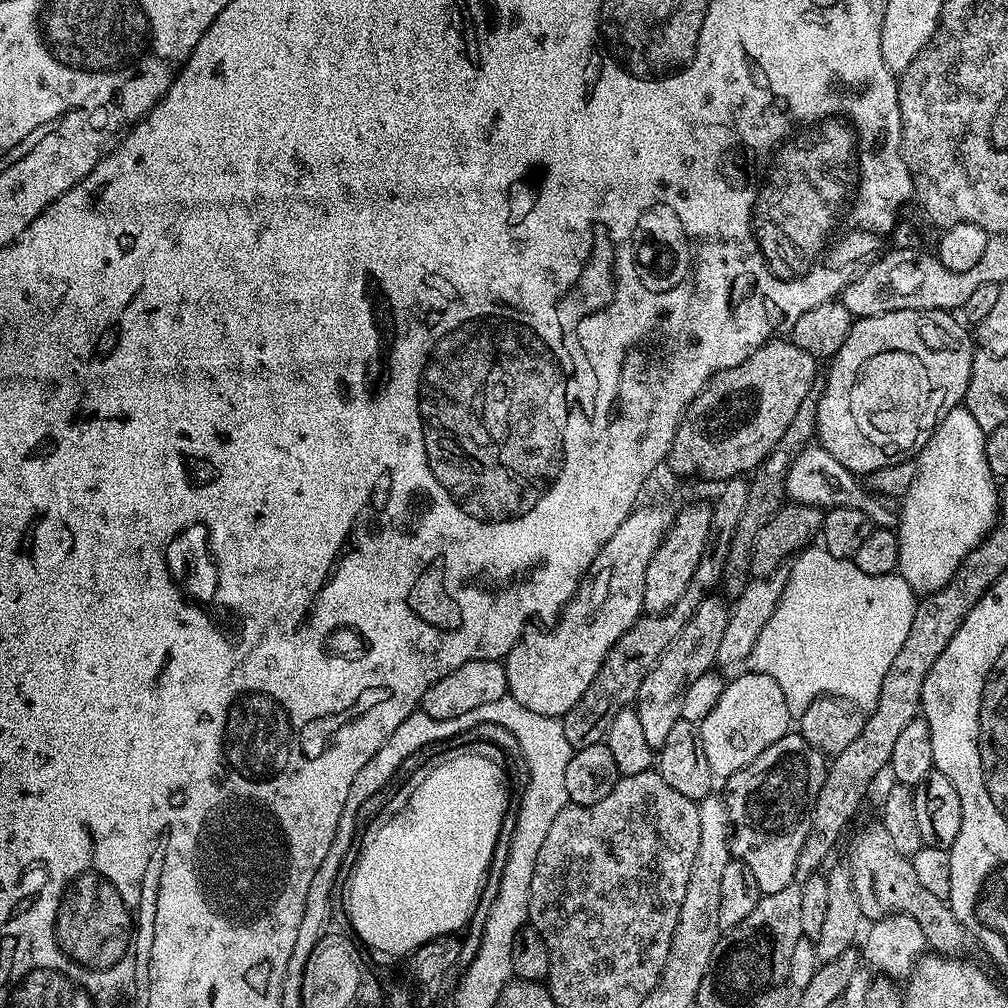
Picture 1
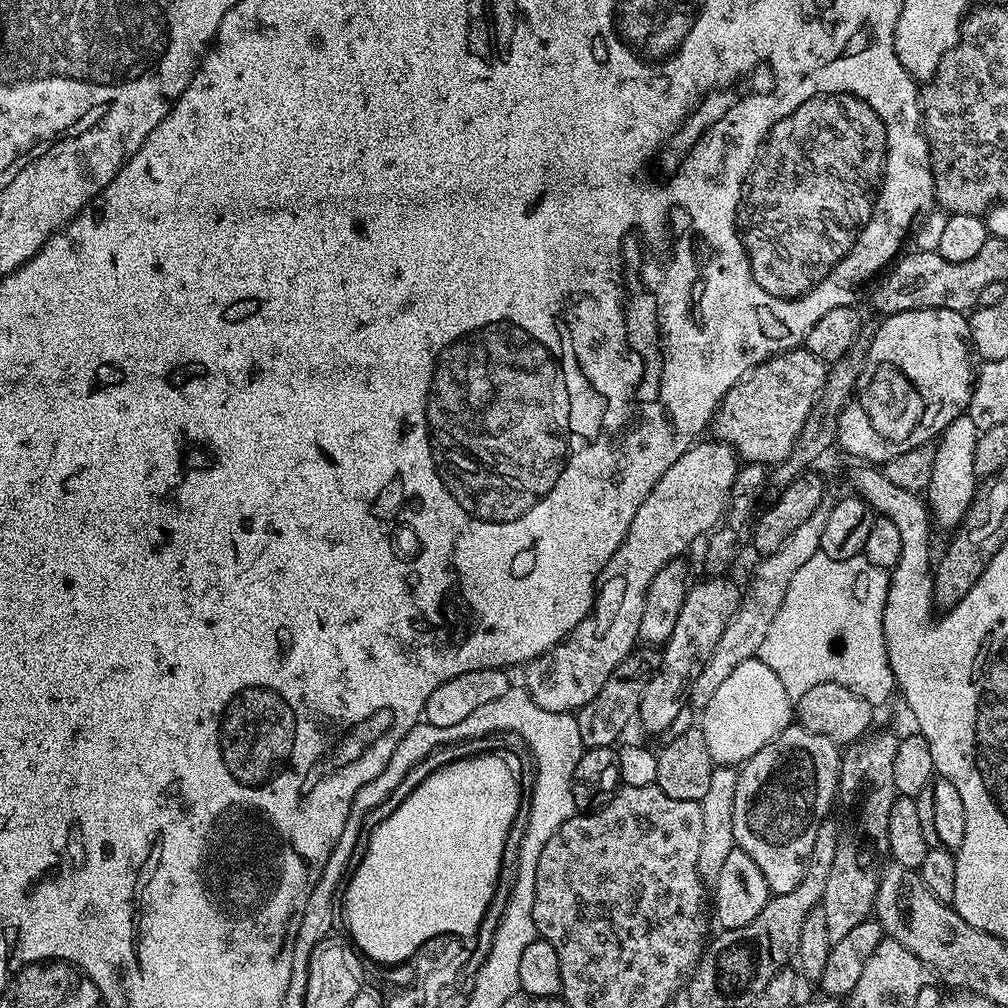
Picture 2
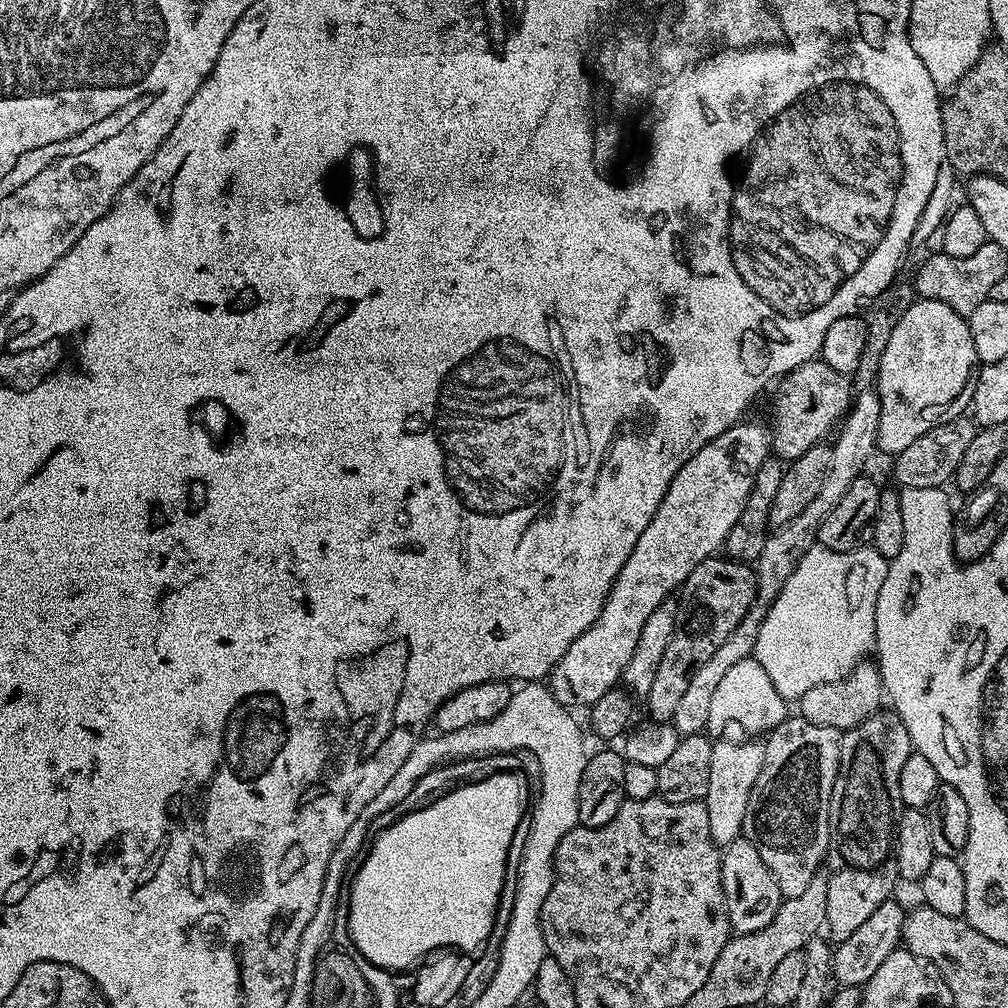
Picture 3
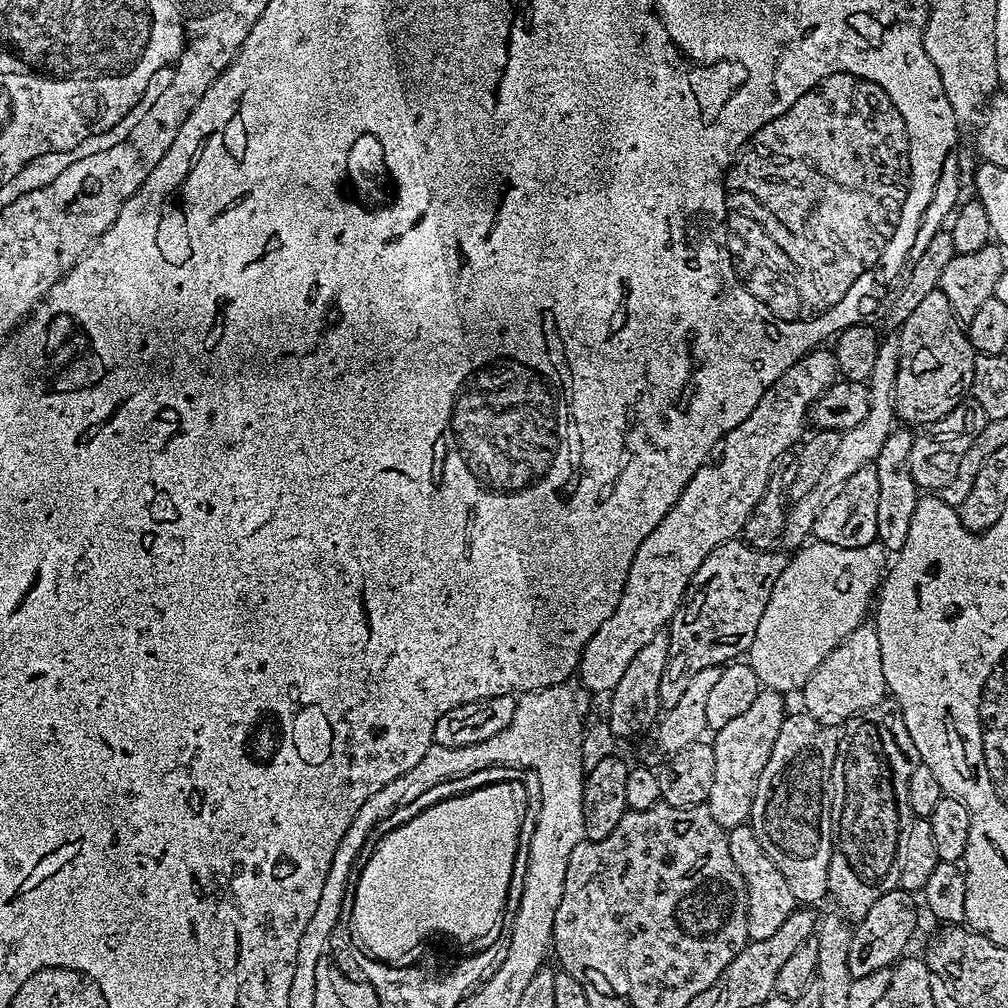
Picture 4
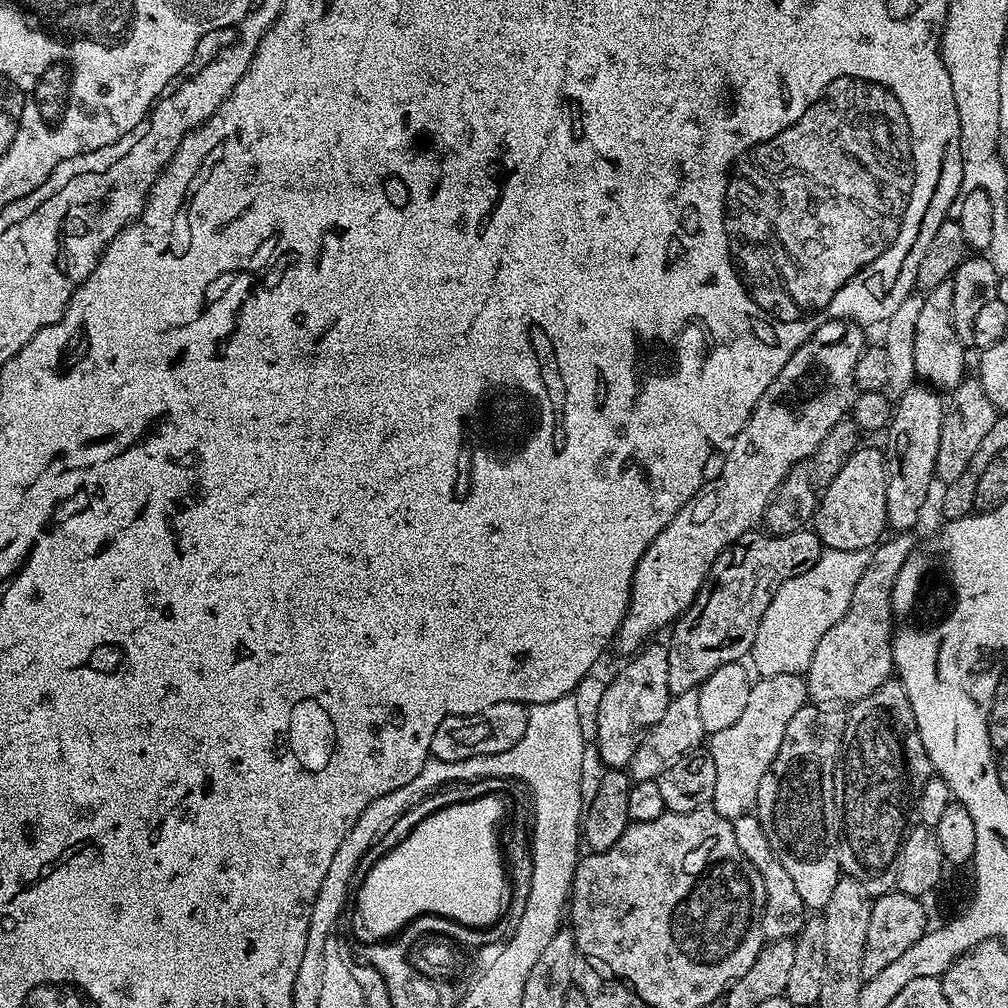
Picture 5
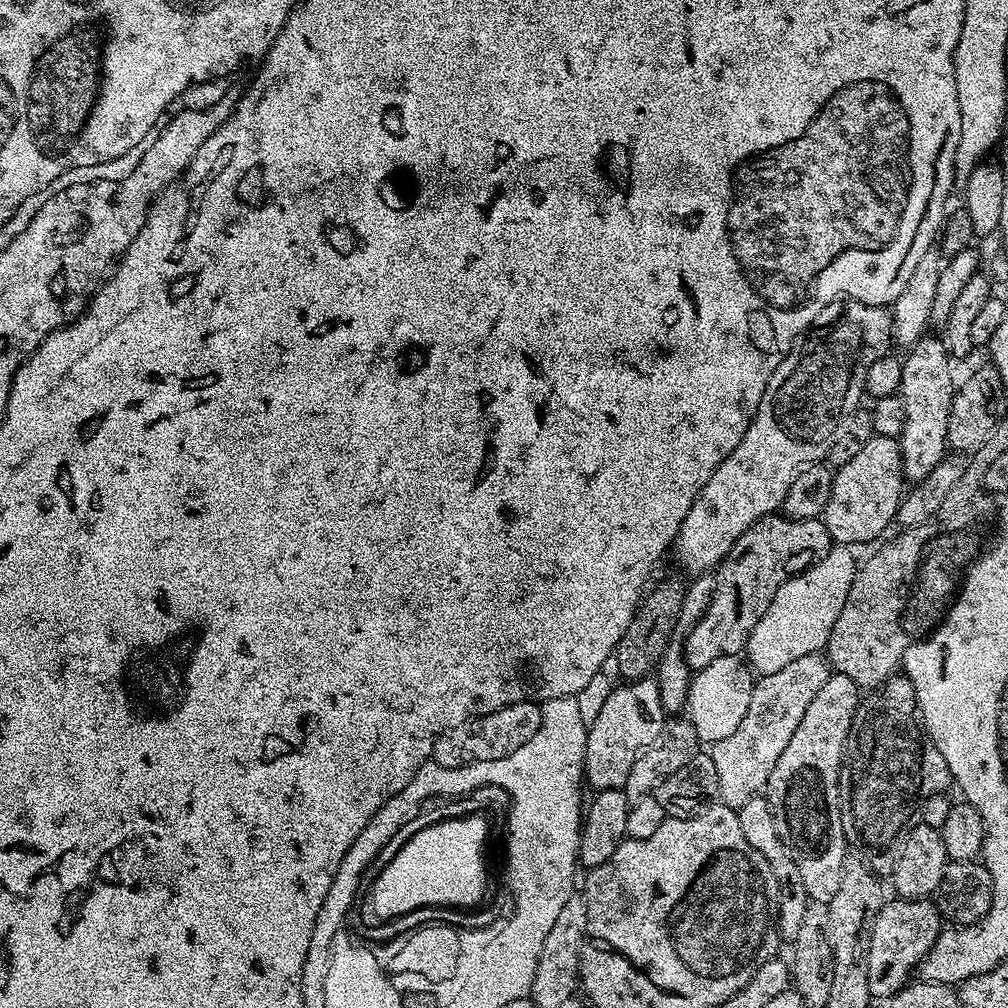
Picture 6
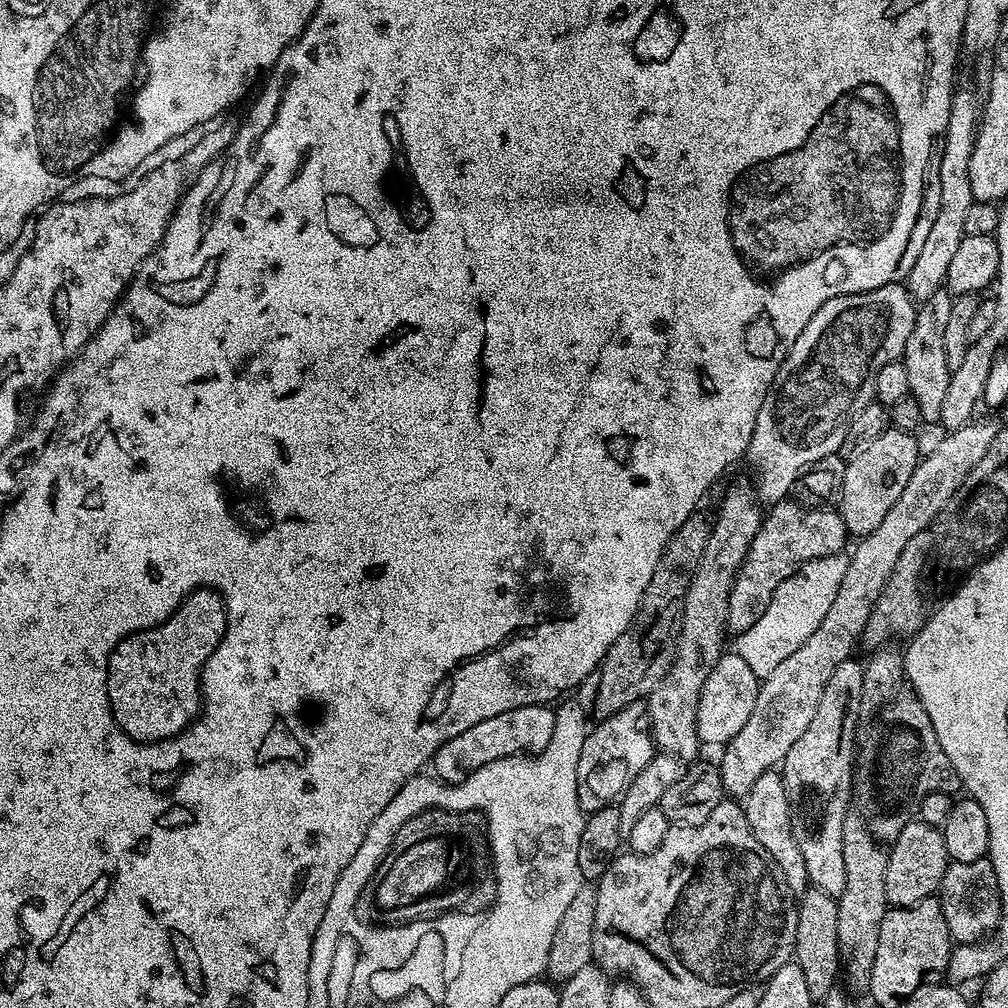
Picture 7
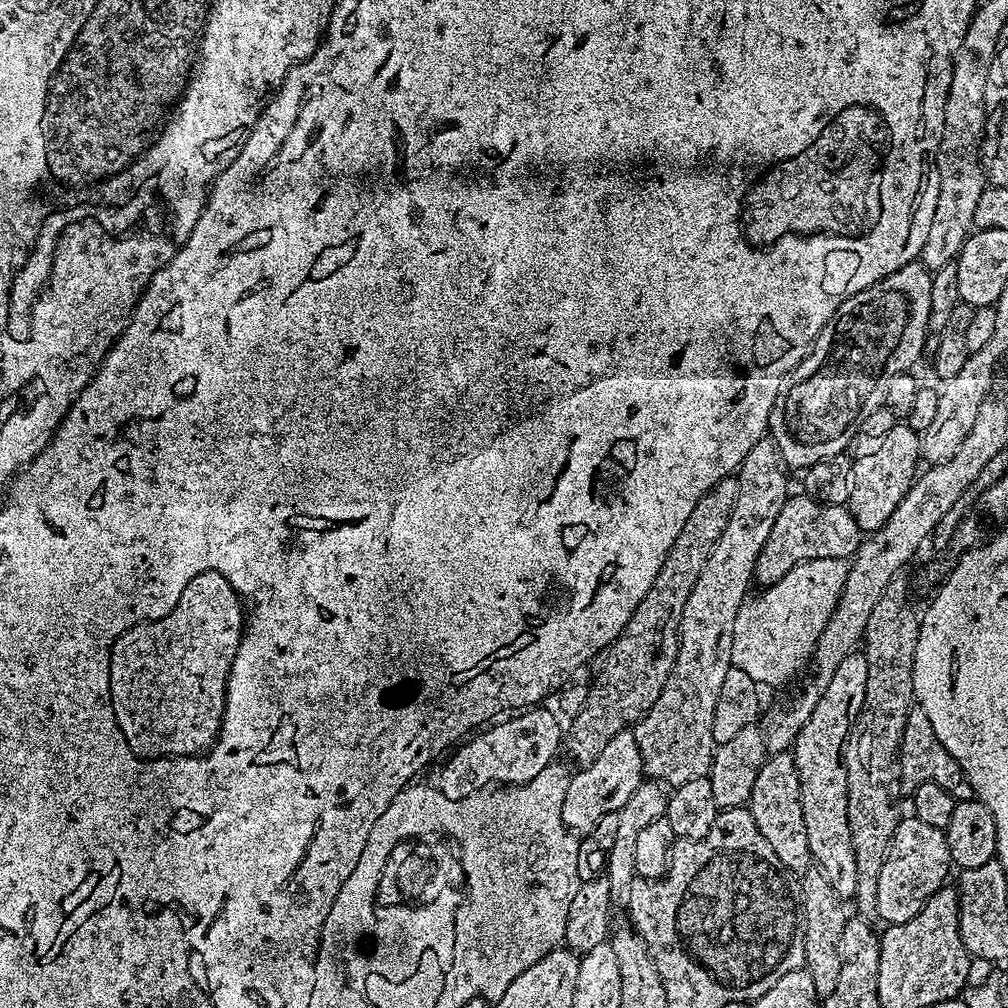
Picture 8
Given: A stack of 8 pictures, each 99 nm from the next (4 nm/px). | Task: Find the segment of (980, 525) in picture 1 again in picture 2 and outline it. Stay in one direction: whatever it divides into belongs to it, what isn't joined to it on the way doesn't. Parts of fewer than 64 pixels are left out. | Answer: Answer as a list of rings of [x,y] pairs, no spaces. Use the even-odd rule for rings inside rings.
[[[965,414],[944,428],[935,445],[934,474],[926,489],[926,503],[933,521],[937,525],[941,524],[942,527],[948,528],[947,530],[955,529],[959,525],[977,495],[978,477],[974,470],[974,446],[977,435],[978,430],[974,422]]]

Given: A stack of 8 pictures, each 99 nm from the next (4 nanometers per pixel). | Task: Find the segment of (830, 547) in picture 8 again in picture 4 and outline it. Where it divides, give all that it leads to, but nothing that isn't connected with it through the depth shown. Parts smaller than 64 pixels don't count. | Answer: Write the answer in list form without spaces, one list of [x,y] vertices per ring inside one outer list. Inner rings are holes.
[[[740,538],[722,542],[722,546],[706,554],[706,562],[702,562],[702,566],[698,566],[698,570],[693,574],[684,603],[672,616],[672,623],[667,629],[670,654],[666,658],[666,670],[662,670],[662,686],[658,686],[661,709],[667,710],[682,699],[686,686],[690,686],[690,678],[694,678],[698,670],[720,668],[747,653],[749,646],[754,642],[754,634],[758,631],[762,613],[766,611],[766,602],[770,602],[770,590],[774,590],[778,574],[782,574],[782,570],[788,564],[789,557],[783,554],[785,555],[780,550],[763,552],[751,548]]]

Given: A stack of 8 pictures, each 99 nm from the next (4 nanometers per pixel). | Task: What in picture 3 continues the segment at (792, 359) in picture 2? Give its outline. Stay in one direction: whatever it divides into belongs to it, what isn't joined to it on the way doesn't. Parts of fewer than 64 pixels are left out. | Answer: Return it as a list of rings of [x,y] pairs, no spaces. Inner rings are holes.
[[[819,358],[815,360],[807,360],[805,364],[803,364],[802,366],[798,366],[794,371],[787,372],[785,376],[780,377],[778,383],[775,385],[775,388],[776,388],[776,432],[774,428],[774,435],[771,437],[770,440],[770,448],[771,451],[775,453],[775,455],[779,457],[781,461],[784,462],[791,462],[793,460],[796,460],[802,454],[806,454],[806,450],[810,450],[812,447],[815,446],[815,444],[821,443],[821,441],[825,439],[824,435],[826,435],[827,432],[831,430],[832,423],[834,423],[833,424],[834,428],[834,425],[837,422],[843,421],[844,417],[847,416],[848,410],[849,408],[851,408],[852,401],[854,399],[854,385],[851,379],[849,379],[849,377],[845,375],[845,373],[839,372],[838,370],[834,370],[834,366],[826,366],[826,362]]]

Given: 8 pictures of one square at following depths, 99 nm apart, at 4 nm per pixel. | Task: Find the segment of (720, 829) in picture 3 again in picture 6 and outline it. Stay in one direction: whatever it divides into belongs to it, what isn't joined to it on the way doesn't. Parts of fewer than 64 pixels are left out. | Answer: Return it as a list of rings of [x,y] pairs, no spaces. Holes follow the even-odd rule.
[[[811,652],[774,674],[760,676],[753,683],[746,718],[742,718],[730,738],[722,738],[722,742],[710,748],[714,770],[718,770],[719,803],[738,810],[767,789],[774,762],[786,750],[794,730],[798,730],[798,722],[802,722],[802,714],[806,714],[829,674],[828,660],[820,652]]]

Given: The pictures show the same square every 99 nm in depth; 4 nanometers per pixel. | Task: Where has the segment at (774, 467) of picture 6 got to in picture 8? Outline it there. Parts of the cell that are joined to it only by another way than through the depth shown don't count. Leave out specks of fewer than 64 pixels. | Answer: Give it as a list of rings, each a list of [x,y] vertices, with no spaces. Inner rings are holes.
[[[904,262],[894,274],[846,298],[836,307],[826,326],[822,326],[822,330],[812,341],[807,356],[801,360],[797,368],[788,373],[788,377],[780,385],[780,393],[768,419],[770,439],[776,444],[781,461],[789,469],[792,467],[803,470],[819,460],[839,457],[843,453],[840,451],[843,448],[845,451],[851,445],[852,433],[868,395],[875,388],[877,391],[878,380],[876,384],[872,376],[883,377],[885,373],[895,374],[915,369],[915,364],[924,352],[924,335],[928,332],[928,319],[932,320],[934,316],[931,308],[932,277],[933,275],[926,271],[922,264]]]

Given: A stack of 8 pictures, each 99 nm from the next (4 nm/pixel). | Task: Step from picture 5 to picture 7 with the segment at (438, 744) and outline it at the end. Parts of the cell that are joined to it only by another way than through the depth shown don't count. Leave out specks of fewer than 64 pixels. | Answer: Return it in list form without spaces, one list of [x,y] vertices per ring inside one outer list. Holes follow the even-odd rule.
[[[546,704],[518,706],[518,710],[494,714],[494,718],[477,722],[475,726],[470,726],[470,730],[462,730],[462,734],[442,742],[442,746],[438,746],[430,761],[430,768],[433,768],[431,771],[445,784],[459,784],[465,776],[495,760],[538,753],[545,748],[554,734],[555,717],[555,711]]]

